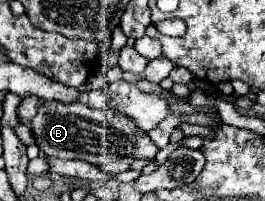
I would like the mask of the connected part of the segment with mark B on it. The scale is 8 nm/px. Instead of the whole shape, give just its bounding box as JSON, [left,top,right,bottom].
[30,100,158,164]

